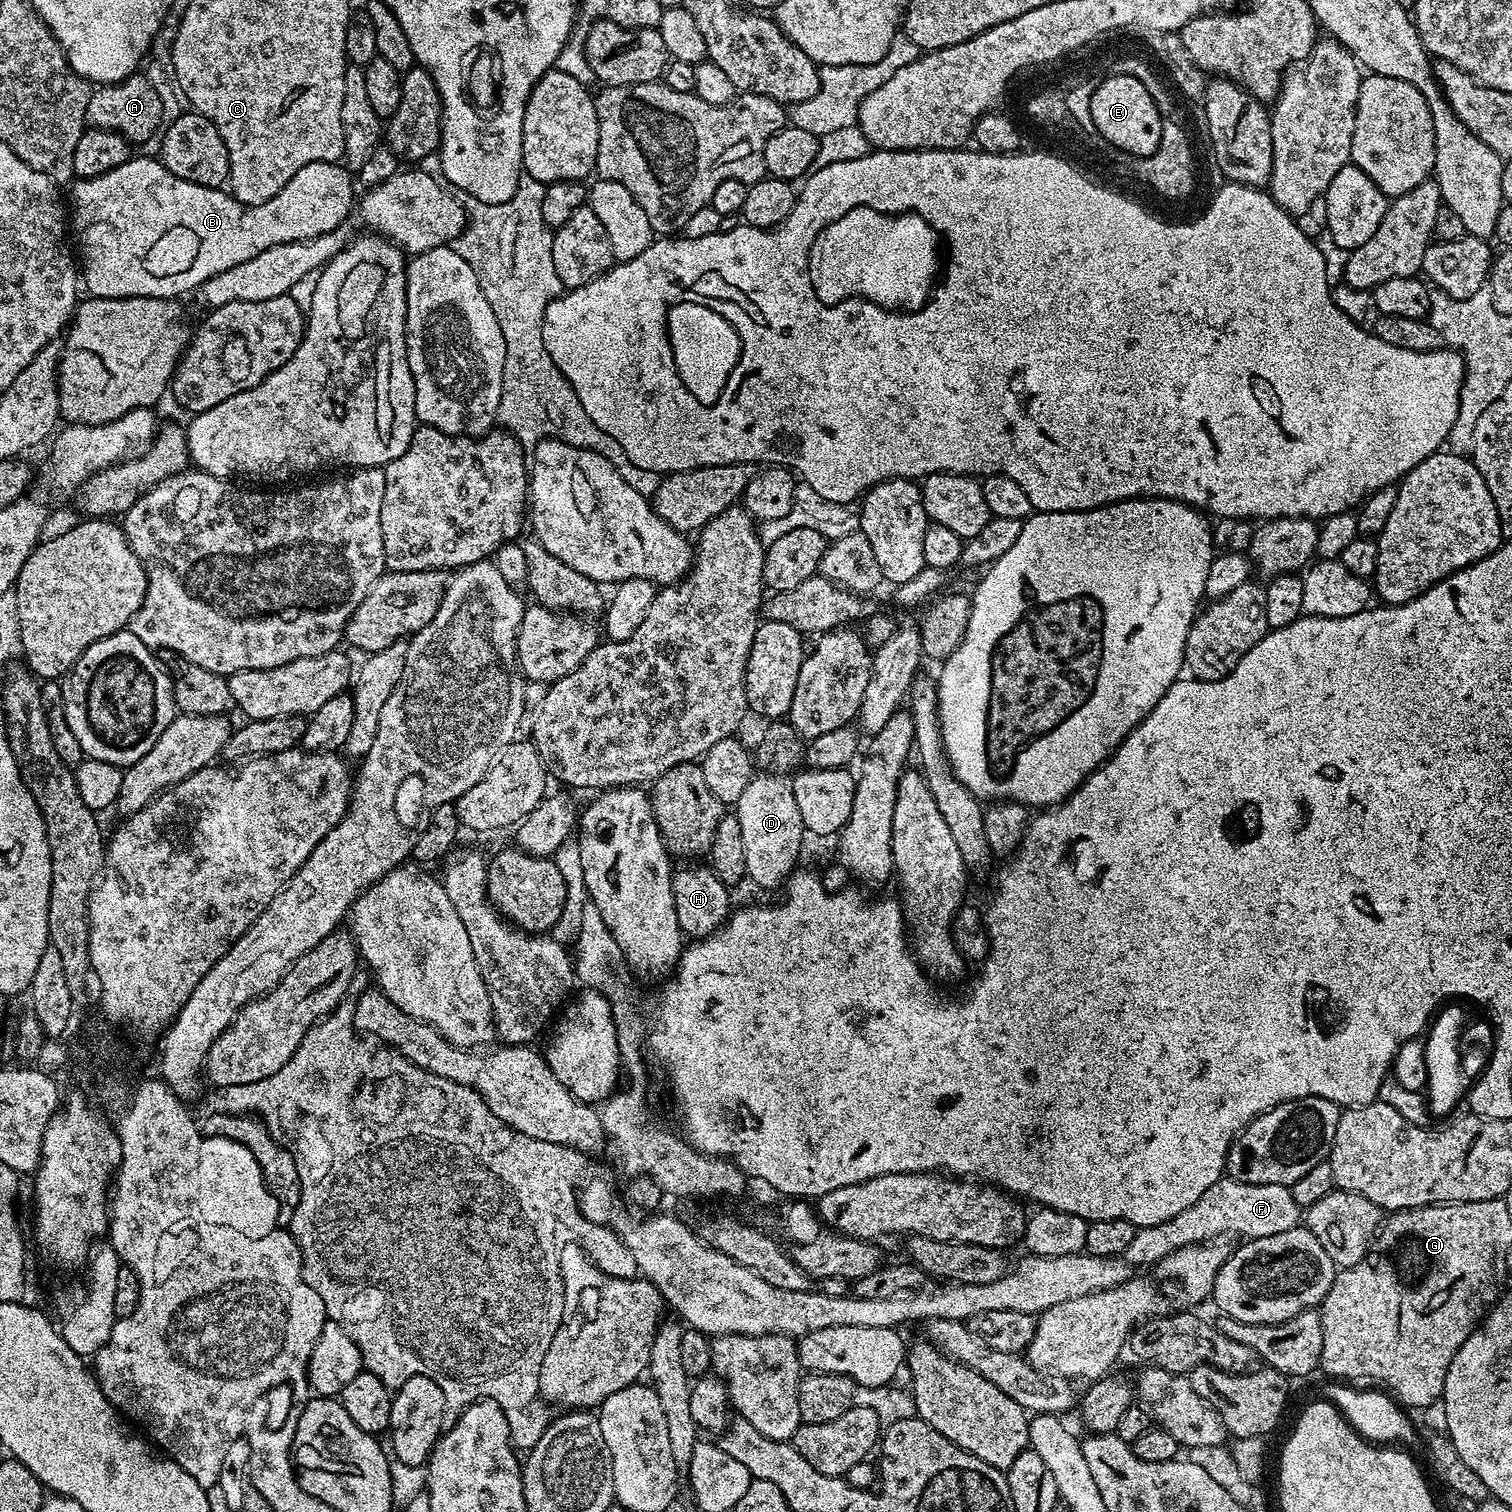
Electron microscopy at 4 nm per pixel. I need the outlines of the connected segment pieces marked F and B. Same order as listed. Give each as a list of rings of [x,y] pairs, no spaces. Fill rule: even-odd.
[[[1221,1178],[1194,1202],[1170,1222],[1162,1222],[1158,1226],[1137,1228],[1130,1246],[1122,1254],[1122,1259],[1137,1269],[1147,1264],[1159,1265],[1170,1254],[1183,1248],[1191,1248],[1198,1244],[1219,1241],[1220,1236],[1241,1236],[1241,1241],[1270,1238],[1270,1234],[1282,1234],[1282,1230],[1297,1227],[1302,1220],[1302,1210],[1298,1202],[1294,1202],[1292,1190],[1286,1184],[1247,1184]]]
[[[137,155],[135,158],[126,161],[122,166],[110,170],[101,176],[95,176],[89,180],[77,179],[71,185],[72,204],[70,200],[70,232],[76,235],[74,248],[78,253],[78,264],[82,269],[82,284],[88,287],[88,296],[98,298],[130,298],[131,296],[154,296],[163,300],[183,297],[183,292],[195,293],[200,285],[205,284],[210,278],[222,274],[222,270],[230,270],[230,266],[238,266],[238,262],[247,262],[249,258],[254,258],[254,254],[262,254],[270,246],[278,246],[286,242],[298,242],[299,240],[309,240],[315,236],[321,236],[327,232],[332,232],[335,228],[341,227],[348,216],[348,175],[349,169],[343,163],[337,162],[310,162],[310,166],[302,166],[274,198],[270,198],[261,204],[244,205],[238,202],[235,196],[229,194],[224,188],[207,188],[198,186],[194,182],[186,182],[161,164],[159,159]]]

